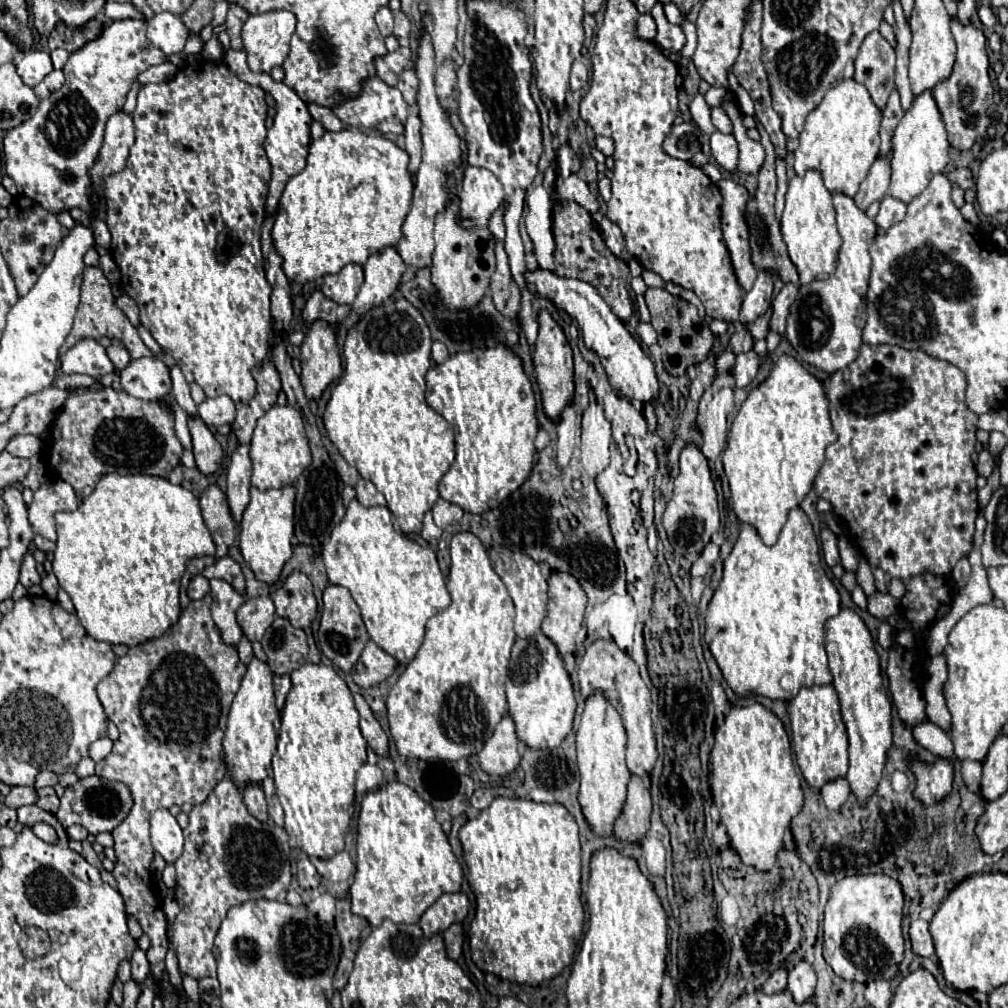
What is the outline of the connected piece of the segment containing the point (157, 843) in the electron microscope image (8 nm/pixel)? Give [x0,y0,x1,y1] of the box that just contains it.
[151,808,183,864]

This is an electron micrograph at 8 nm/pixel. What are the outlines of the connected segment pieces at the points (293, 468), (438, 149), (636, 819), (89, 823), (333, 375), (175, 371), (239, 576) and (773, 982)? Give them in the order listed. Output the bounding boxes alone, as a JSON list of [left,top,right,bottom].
[[249,404,311,488],[397,30,461,268],[615,776,651,842],[57,776,133,834],[301,320,341,398],[171,366,197,416],[201,556,245,596],[763,968,787,994]]

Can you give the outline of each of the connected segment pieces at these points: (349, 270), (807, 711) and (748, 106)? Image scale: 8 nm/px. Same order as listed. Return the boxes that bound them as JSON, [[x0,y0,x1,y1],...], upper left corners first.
[[319,264,363,304],[787,684,847,788],[728,72,754,116]]

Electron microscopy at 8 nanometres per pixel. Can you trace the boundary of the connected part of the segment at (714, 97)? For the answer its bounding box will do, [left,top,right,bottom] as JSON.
[705,86,725,108]

